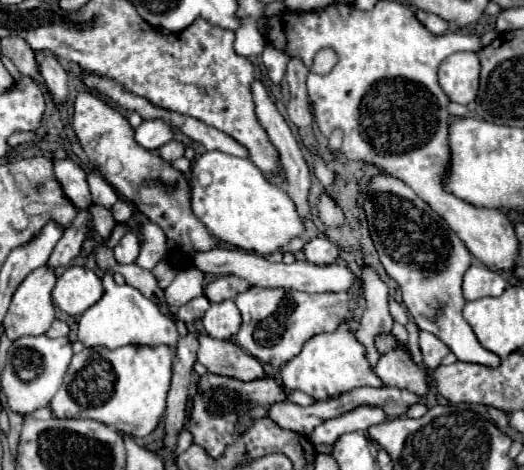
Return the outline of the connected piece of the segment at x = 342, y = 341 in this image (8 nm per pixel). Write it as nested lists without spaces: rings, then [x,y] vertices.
[[[337,329],[333,333],[319,333],[311,337],[301,353],[293,357],[283,369],[281,369],[281,379],[285,389],[299,389],[313,397],[315,401],[325,401],[331,397],[339,397],[343,393],[349,393],[357,387],[369,385],[369,387],[381,387],[383,383],[379,377],[373,373],[365,347],[355,339],[351,331]]]

